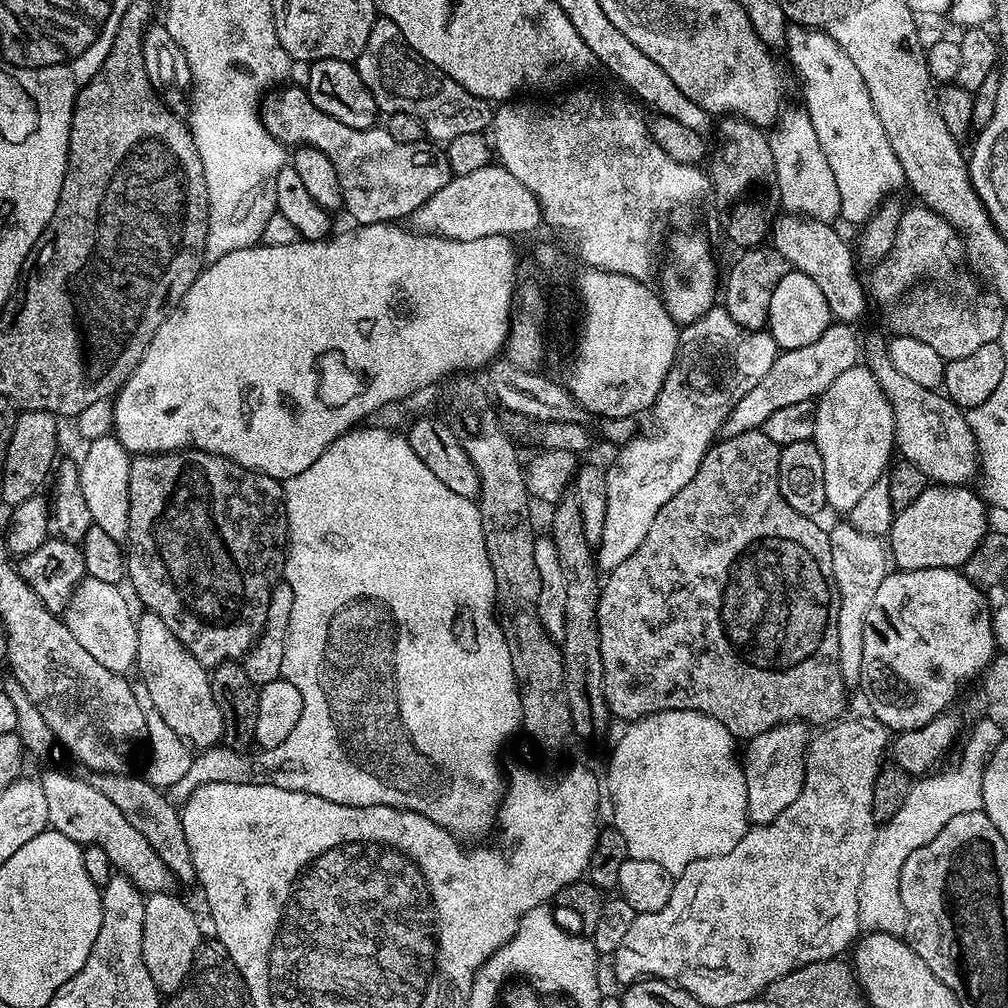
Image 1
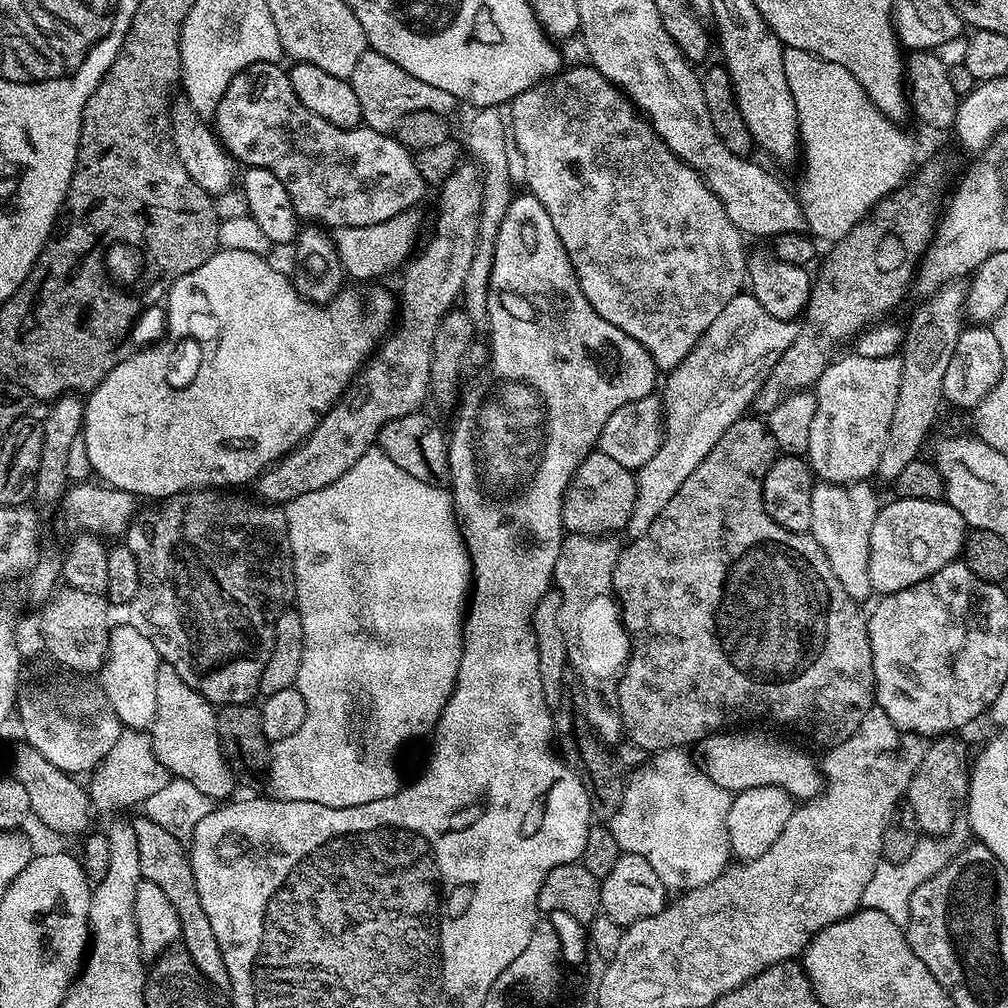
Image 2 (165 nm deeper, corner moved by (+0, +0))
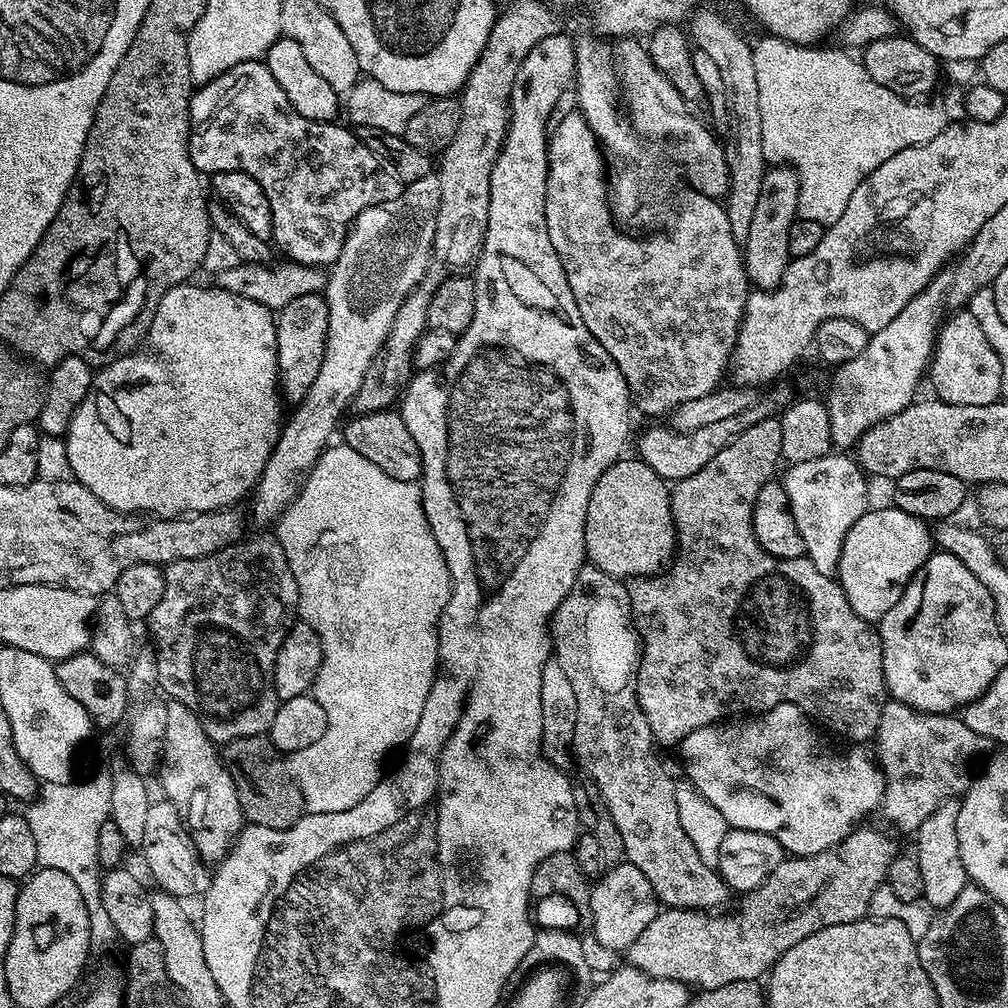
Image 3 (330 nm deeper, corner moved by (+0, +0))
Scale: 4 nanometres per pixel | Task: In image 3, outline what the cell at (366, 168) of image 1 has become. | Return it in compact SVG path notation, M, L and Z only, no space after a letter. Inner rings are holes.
M247 60L238 66L234 66L230 71L223 72L222 75L214 78L210 83L199 85L195 89L192 98L192 109L190 110L190 126L192 128L188 131L188 149L194 166L201 174L238 171L250 174L250 178L254 178L254 182L258 182L262 186L262 190L266 190L266 198L270 202L270 212L272 214L272 240L275 247L279 251L281 248L288 255L285 257L291 263L308 264L312 268L319 269L320 264L325 264L325 266L335 264L336 259L342 254L342 246L344 245L344 239L348 236L348 229L352 227L352 223L358 218L358 214L362 214L368 208L375 208L378 204L389 203L390 197L399 193L402 188L400 181L390 171L389 165L381 162L356 137L356 133L351 127L348 127L349 129L339 128L338 125L339 123L336 122L302 118L302 114L298 114L298 110L294 110L294 106L290 106L290 98L286 98L282 86L278 86L274 74L270 74L267 63L264 60Z

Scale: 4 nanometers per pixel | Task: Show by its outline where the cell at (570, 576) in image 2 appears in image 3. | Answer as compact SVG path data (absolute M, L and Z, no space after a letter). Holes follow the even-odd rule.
M581 568L570 594L566 594L552 615L550 635L554 658L570 677L574 698L578 698L578 722L574 726L572 743L574 760L588 771L589 778L593 780L589 781L602 794L604 805L610 810L610 818L614 818L614 826L618 826L618 834L622 834L624 860L646 874L661 905L694 908L706 913L723 909L720 907L730 897L729 886L713 865L702 862L698 850L694 850L694 842L690 842L690 838L686 838L686 830L682 830L676 801L677 785L672 784L656 757L650 722L646 722L646 714L642 714L642 706L638 706L635 683L630 682L638 667L640 645L632 623L632 607L625 581L606 574L600 568Z

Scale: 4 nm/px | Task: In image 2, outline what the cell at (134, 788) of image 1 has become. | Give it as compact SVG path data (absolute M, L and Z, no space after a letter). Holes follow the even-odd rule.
M140 816L138 818L133 821L133 824L137 835L141 877L161 887L165 891L166 898L173 903L178 913L180 942L186 946L187 953L190 954L194 964L198 966L204 979L215 989L229 991L232 985L230 974L226 970L221 946L214 936L214 930L211 929L210 918L207 917L206 910L202 909L197 883L194 882L191 859L185 845L176 836L170 834L168 830L163 830L162 826L148 817Z

